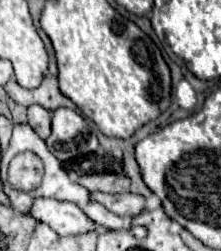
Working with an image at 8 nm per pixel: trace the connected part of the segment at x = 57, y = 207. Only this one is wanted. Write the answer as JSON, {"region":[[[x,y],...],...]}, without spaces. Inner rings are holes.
{"region":[[[37,197],[33,199],[27,215],[37,221],[45,221],[59,235],[77,235],[97,227],[75,203],[69,201]]]}

